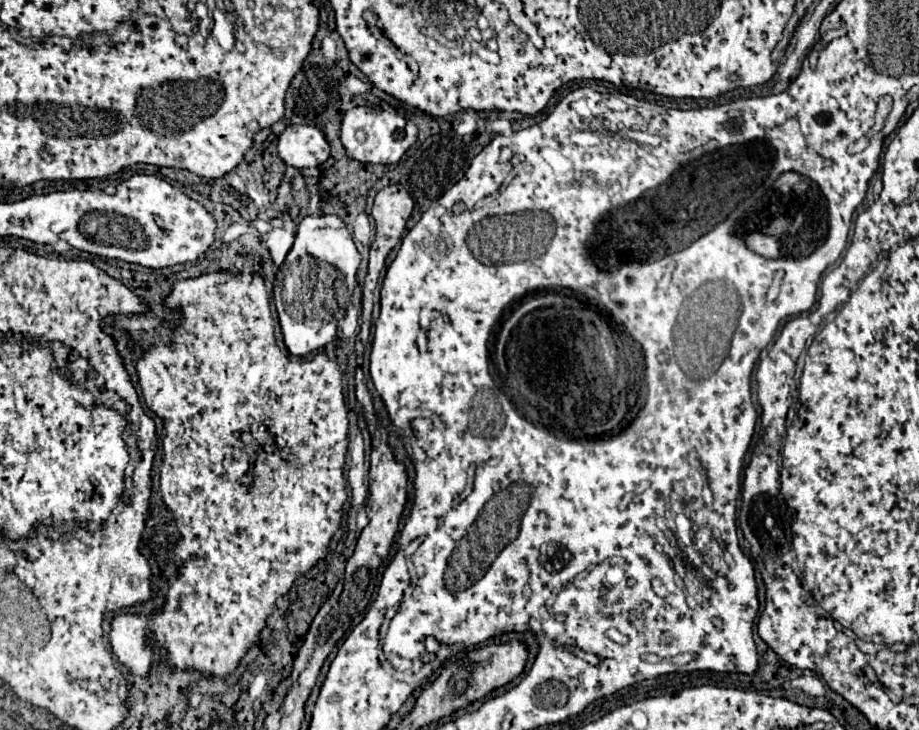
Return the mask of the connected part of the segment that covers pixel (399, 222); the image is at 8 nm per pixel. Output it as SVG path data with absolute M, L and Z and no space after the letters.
M388 185L382 191L378 191L376 199L374 199L374 207L372 207L372 217L376 223L376 239L372 243L370 249L370 265L368 265L368 275L366 275L366 283L364 283L364 299L362 299L362 325L360 325L360 333L358 333L358 343L368 343L370 341L370 319L372 319L372 291L378 285L380 279L380 269L384 269L384 261L388 257L388 253L394 249L394 245L400 241L402 231L406 227L406 221L412 213L414 201L408 195L408 191L402 185Z

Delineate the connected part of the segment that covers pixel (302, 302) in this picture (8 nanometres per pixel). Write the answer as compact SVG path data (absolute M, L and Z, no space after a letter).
M338 215L306 217L298 225L296 243L276 273L274 305L280 317L284 343L292 355L306 355L330 343L338 319L346 315L346 301L356 285L360 253Z

